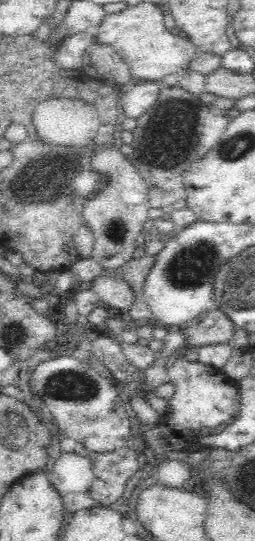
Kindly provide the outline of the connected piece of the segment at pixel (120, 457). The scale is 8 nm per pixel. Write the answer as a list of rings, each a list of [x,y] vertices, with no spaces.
[[[131,444],[121,445],[109,452],[90,451],[93,480],[86,490],[101,505],[115,502],[123,493],[128,478],[139,470],[137,452]]]

